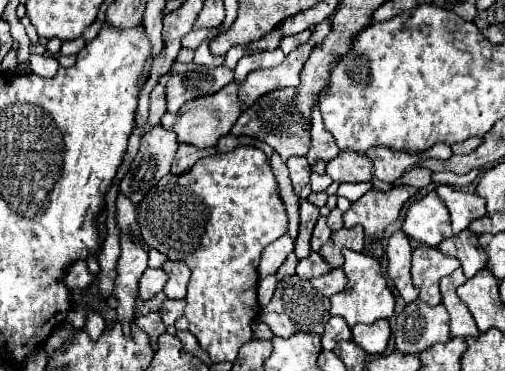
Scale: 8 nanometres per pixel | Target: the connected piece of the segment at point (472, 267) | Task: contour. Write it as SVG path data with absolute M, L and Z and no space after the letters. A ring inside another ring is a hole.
M463 230L459 236L451 236L437 246L445 256L453 256L461 262L461 268L467 278L475 276L487 266L487 256L477 242L477 236L469 230ZM453 250L453 252L451 252Z

